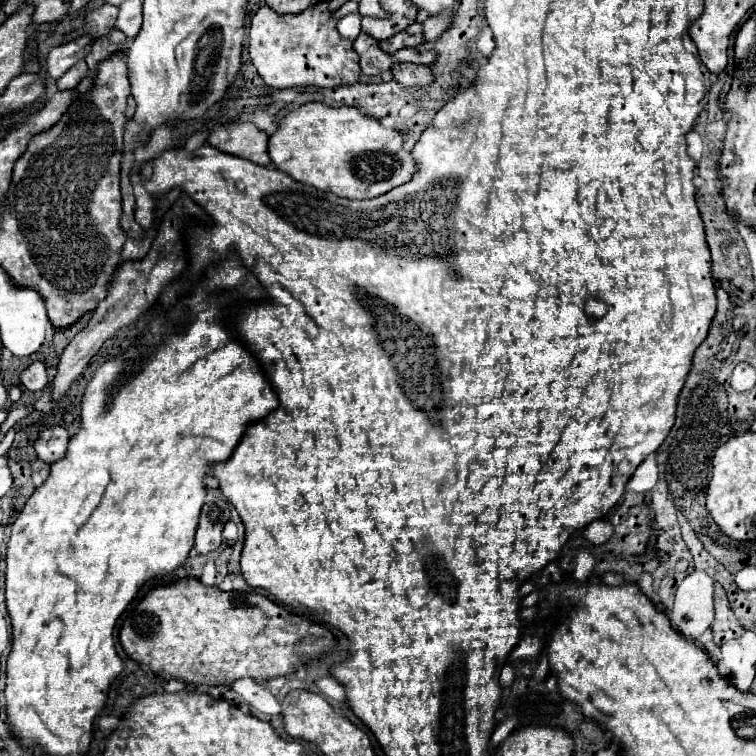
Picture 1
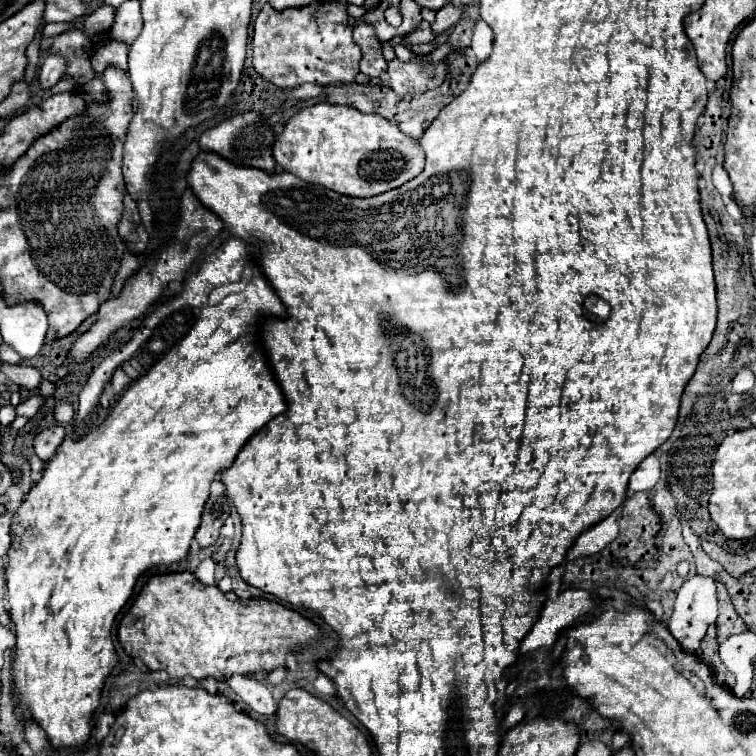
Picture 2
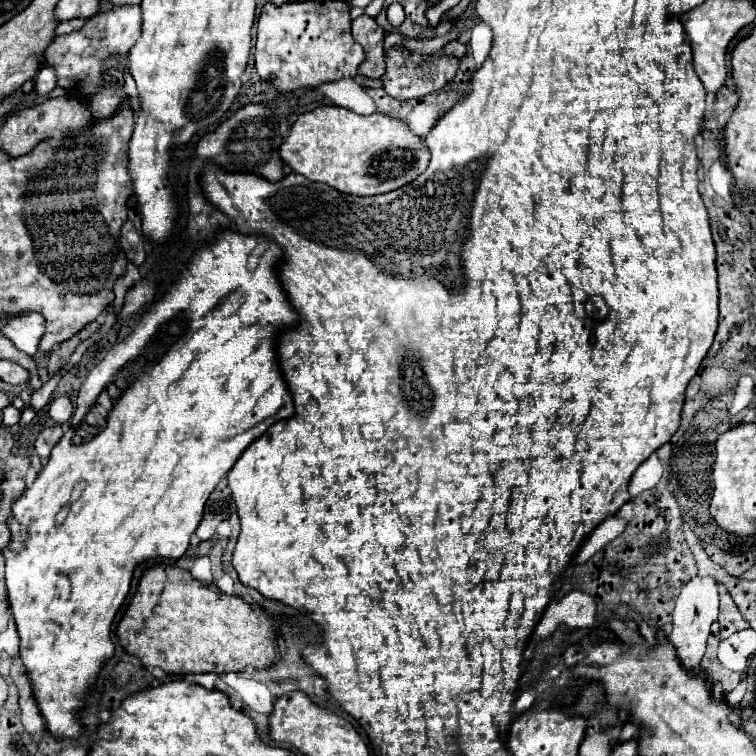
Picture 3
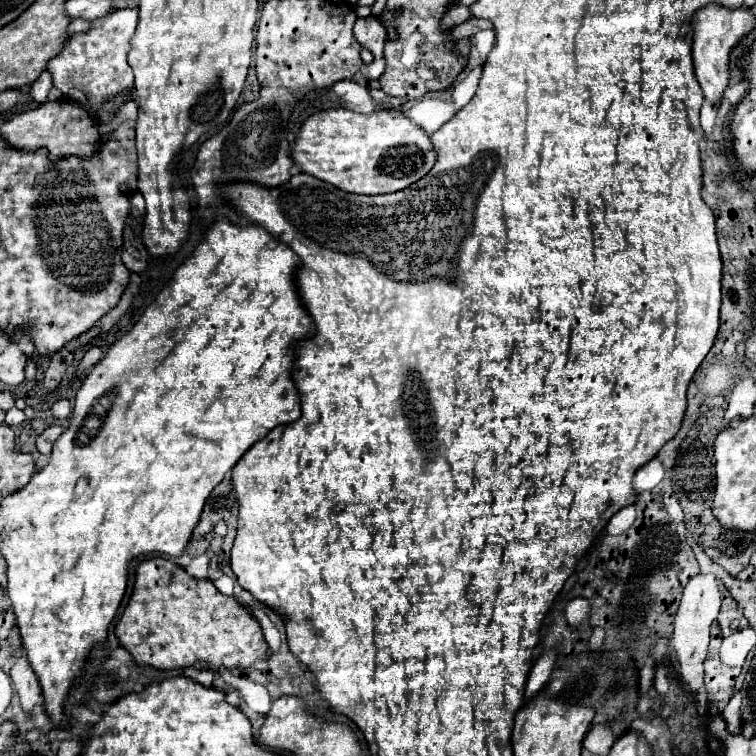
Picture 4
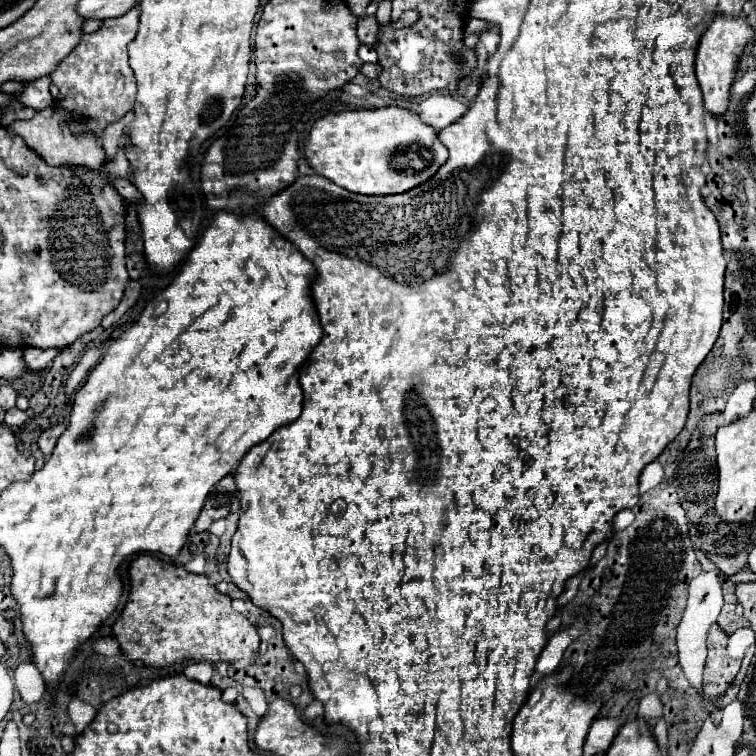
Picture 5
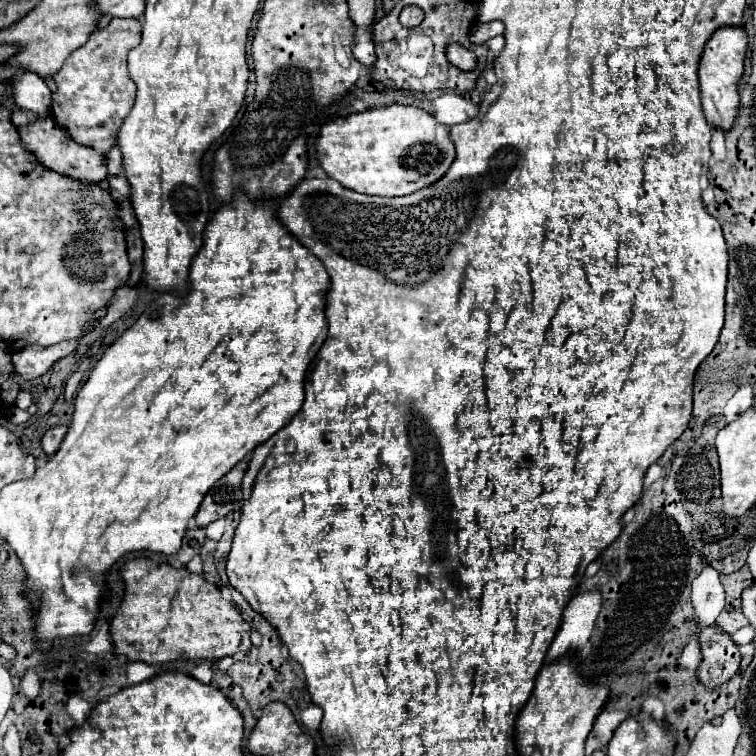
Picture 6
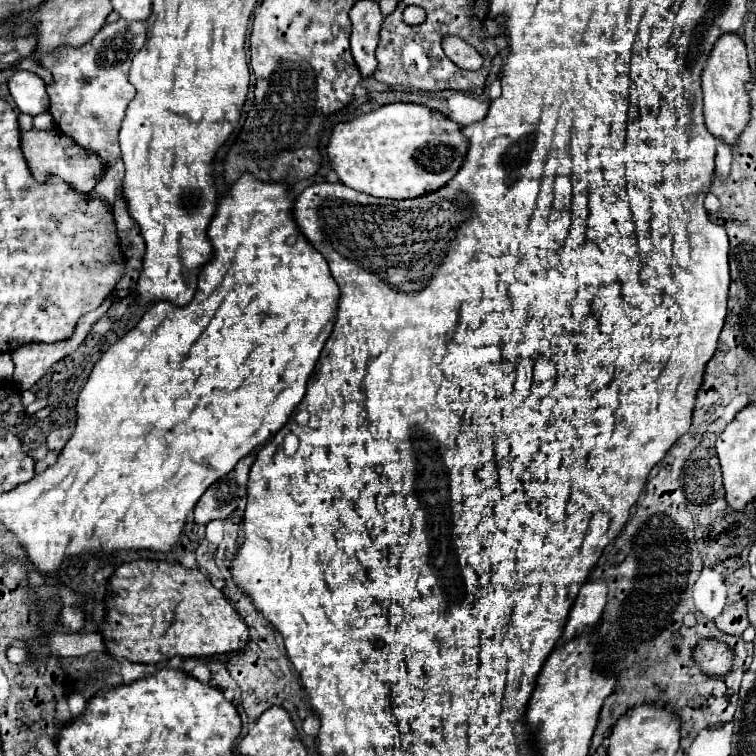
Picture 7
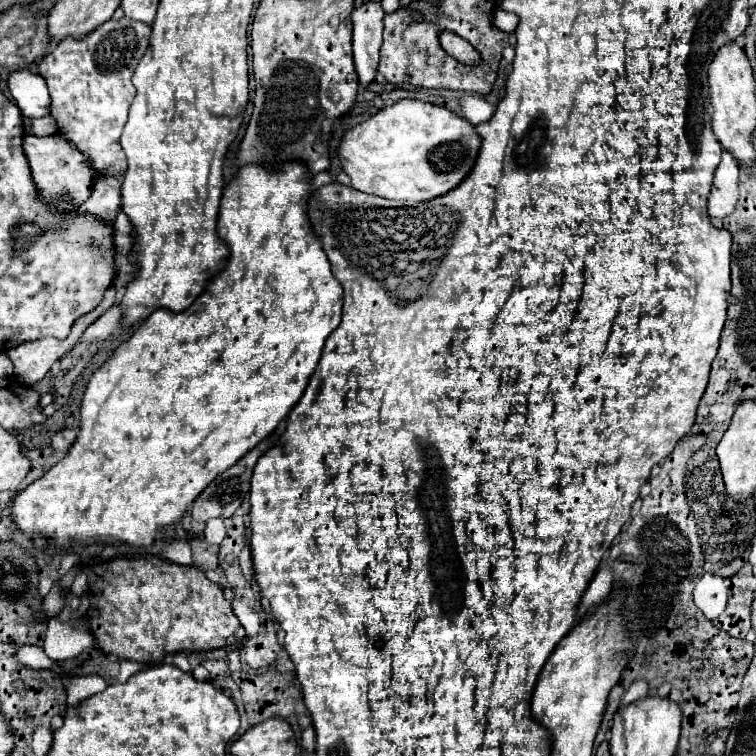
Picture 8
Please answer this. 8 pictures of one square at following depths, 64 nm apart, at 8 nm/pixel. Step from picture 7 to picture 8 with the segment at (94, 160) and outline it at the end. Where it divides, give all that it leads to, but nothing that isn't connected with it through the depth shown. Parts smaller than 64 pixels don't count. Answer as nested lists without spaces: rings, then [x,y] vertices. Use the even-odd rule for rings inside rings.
[[[24,134],[24,152],[32,170],[32,178],[48,204],[56,204],[62,210],[70,210],[78,208],[90,196],[98,172],[94,172],[90,158],[84,152],[78,152],[78,148],[70,144],[70,140],[66,140],[64,136]]]

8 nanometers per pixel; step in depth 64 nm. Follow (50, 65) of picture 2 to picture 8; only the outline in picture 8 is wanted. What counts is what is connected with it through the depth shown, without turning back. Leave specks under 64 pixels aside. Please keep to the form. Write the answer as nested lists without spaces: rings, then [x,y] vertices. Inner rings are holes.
[[[30,70],[12,72],[8,78],[8,88],[22,116],[40,118],[50,112],[48,88],[40,74],[32,74]]]

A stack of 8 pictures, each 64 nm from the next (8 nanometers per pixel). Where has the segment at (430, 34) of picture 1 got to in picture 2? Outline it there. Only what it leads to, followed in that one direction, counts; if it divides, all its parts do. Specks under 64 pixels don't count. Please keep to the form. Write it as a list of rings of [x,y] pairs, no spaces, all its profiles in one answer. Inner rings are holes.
[[[446,4],[444,8],[440,8],[440,10],[436,12],[436,18],[434,18],[434,22],[430,24],[432,32],[434,32],[436,36],[444,34],[444,32],[446,32],[446,30],[448,30],[450,26],[454,26],[454,24],[458,22],[460,14],[462,14],[462,10],[460,10],[458,6],[452,6],[452,4]]]

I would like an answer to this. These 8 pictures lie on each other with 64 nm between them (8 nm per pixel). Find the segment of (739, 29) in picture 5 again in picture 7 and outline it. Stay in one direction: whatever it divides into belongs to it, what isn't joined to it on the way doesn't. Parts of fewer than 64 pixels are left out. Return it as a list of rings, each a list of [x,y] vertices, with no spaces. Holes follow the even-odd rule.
[[[738,32],[720,36],[702,72],[702,92],[704,92],[706,126],[716,138],[722,138],[726,144],[734,144],[738,134],[748,124],[750,104],[748,104],[748,94],[744,90],[744,84],[748,80],[750,80],[750,66],[748,66],[746,46],[744,46],[742,36]]]

